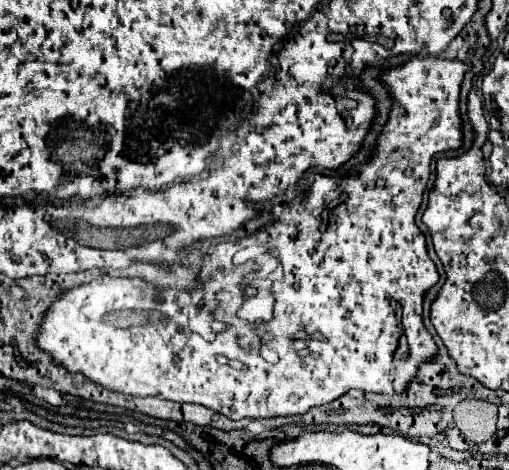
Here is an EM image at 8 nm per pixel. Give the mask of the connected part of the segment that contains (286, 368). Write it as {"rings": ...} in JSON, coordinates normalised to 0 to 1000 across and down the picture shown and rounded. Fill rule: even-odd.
{"rings":[[[811,123],[796,140],[756,149],[749,170],[776,209],[776,264],[756,268],[733,340],[713,349],[705,374],[678,383],[623,374],[607,396],[607,421],[564,434],[548,472],[528,477],[505,498],[462,515],[434,515],[411,530],[395,570],[399,600],[442,604],[473,587],[485,609],[509,609],[501,630],[493,619],[489,634],[470,634],[470,617],[466,626],[450,626],[446,617],[446,626],[438,621],[430,638],[422,638],[418,621],[407,626],[397,604],[381,617],[365,617],[305,613],[277,591],[198,591],[171,609],[139,613],[104,643],[73,715],[77,740],[96,749],[104,766],[124,774],[136,791],[163,791],[175,809],[198,821],[210,817],[206,826],[214,830],[250,834],[257,843],[312,843],[340,855],[383,855],[454,894],[599,881],[607,868],[646,860],[697,826],[764,843],[792,834],[819,796],[823,774],[855,749],[855,728],[827,681],[827,651],[831,626],[862,596],[862,583],[839,545],[835,502],[815,477],[815,455],[831,430],[847,332],[862,319],[906,311],[898,217],[917,149],[921,140],[910,132],[862,123]],[[525,540],[536,549],[536,600],[544,604],[544,643],[532,681],[525,681],[525,643],[536,643],[538,632],[530,619],[534,598],[525,594]],[[481,640],[509,653],[511,674],[501,685],[477,681],[466,668]],[[776,647],[788,651],[788,689],[804,723],[804,757],[796,766],[772,766],[784,723]],[[556,651],[560,660],[564,651],[583,651],[576,655],[580,672],[556,672]],[[517,740],[544,762],[521,762]]]}

